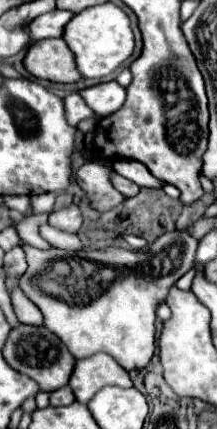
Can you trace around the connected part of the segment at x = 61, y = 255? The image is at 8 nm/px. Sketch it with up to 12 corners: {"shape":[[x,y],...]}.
{"shape":[[21,243],[19,289],[75,359],[143,369],[155,309],[195,259],[151,251]]}

